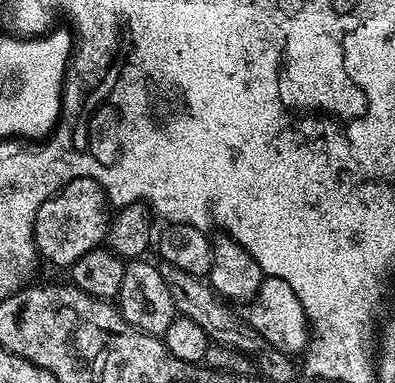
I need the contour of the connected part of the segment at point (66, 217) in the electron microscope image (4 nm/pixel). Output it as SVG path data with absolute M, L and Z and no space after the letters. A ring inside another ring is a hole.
M78 178L38 206L32 227L32 242L39 255L41 252L50 263L68 270L74 262L78 262L78 258L82 258L82 254L90 254L90 250L105 243L109 223L110 205L103 186L90 178Z

